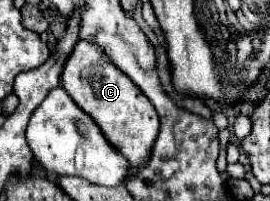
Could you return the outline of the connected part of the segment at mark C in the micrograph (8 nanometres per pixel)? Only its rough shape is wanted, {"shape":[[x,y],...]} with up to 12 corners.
{"shape":[[93,41],[61,85],[135,173],[159,133],[151,101]]}

